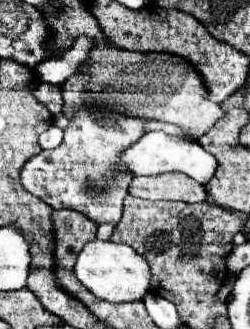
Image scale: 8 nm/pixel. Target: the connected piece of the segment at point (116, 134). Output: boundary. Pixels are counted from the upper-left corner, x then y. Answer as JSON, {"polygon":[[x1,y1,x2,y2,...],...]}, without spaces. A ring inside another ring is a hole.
{"polygon":[[79,107,71,115,71,125,65,129,65,139,57,149,41,151,31,157,21,169,21,185,35,197,43,199,53,209,73,209,85,213,95,223,119,223,123,211,123,199,133,179,131,173,115,173,115,161,119,153,137,141,143,131,145,119,123,117,99,107],[87,181,107,187,99,197,87,195]]}

